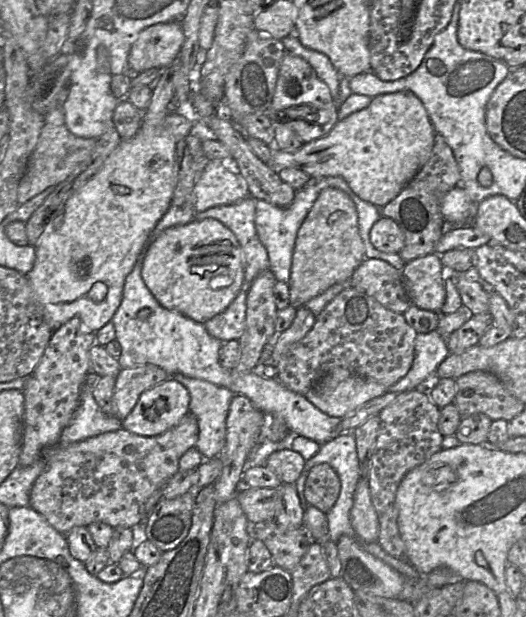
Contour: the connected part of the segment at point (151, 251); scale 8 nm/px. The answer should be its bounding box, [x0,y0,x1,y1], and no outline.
[142,218,245,323]

